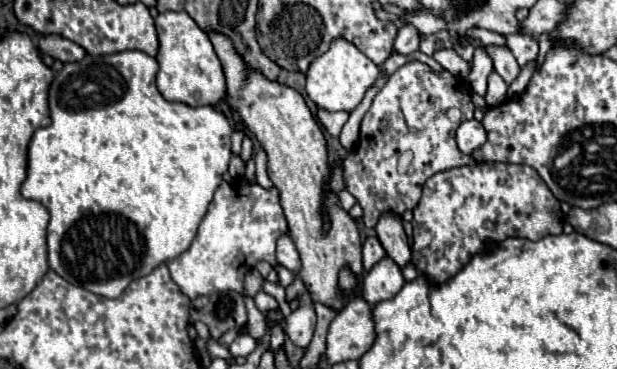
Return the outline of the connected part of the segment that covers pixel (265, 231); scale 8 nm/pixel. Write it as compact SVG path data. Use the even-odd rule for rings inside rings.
M242 180L222 182L214 192L214 198L204 220L200 222L192 246L184 254L168 262L170 276L178 284L180 292L186 294L190 300L224 290L238 292L246 300L248 334L260 344L260 310L254 304L254 298L244 292L244 276L258 260L266 260L278 272L280 284L290 286L294 282L296 276L276 262L276 240L286 232L288 224L278 204L276 188L264 190L256 182L248 184Z

